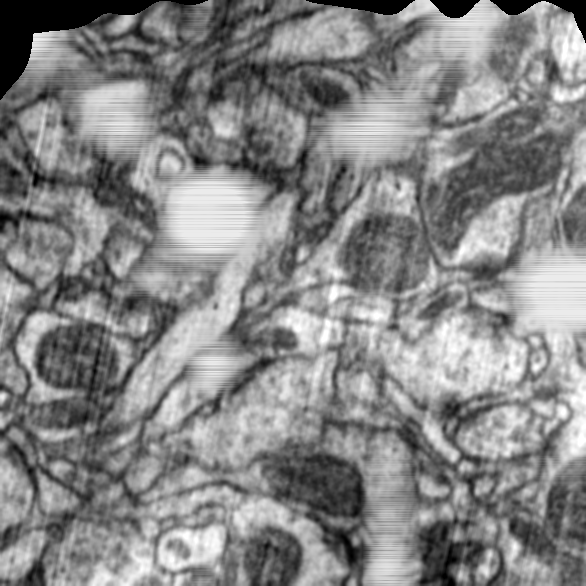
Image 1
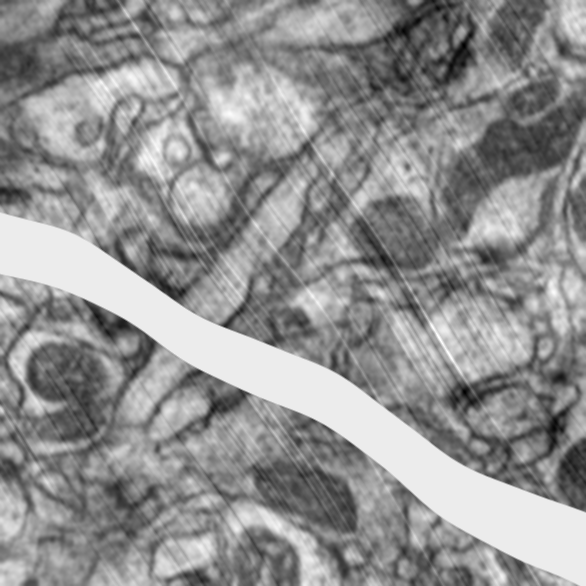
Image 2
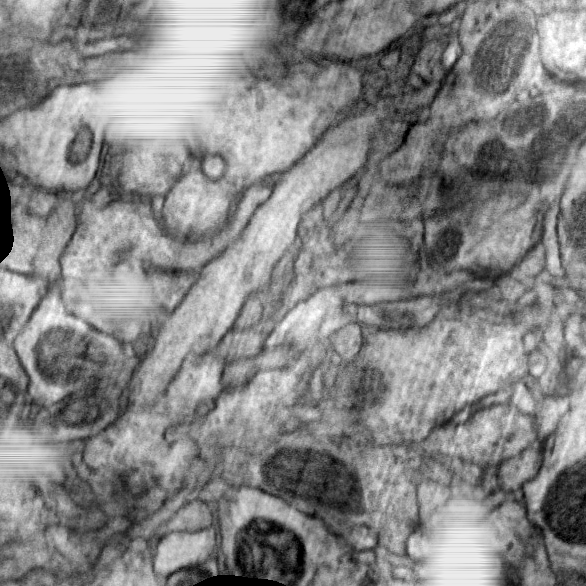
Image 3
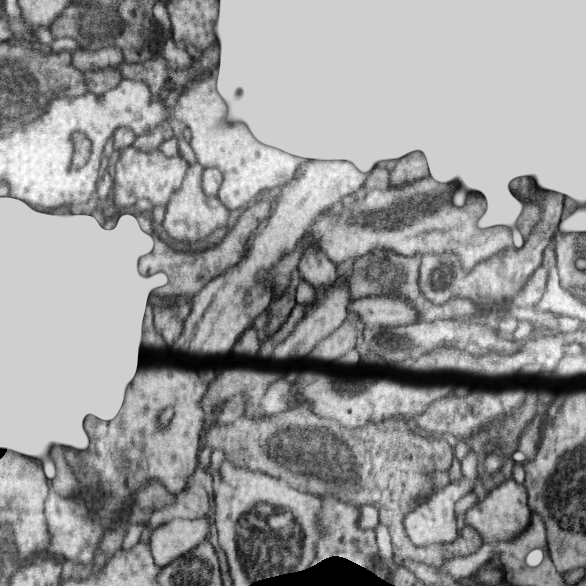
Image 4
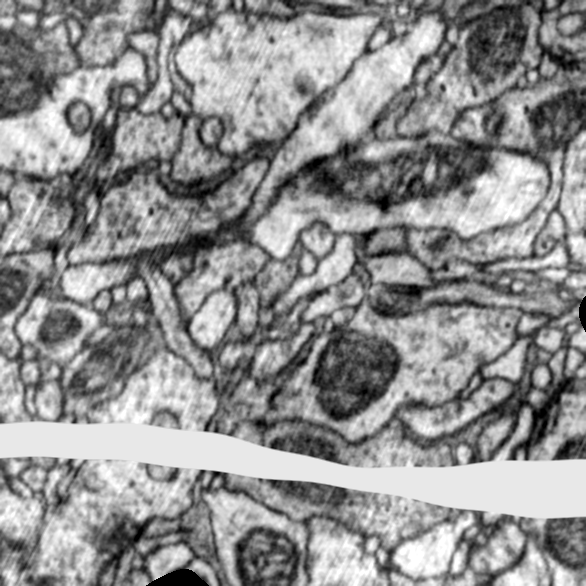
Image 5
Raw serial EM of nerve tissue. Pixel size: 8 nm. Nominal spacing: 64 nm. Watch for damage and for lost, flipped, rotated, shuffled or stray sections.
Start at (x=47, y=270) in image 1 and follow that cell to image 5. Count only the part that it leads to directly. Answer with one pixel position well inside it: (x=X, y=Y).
(x=43, y=212)

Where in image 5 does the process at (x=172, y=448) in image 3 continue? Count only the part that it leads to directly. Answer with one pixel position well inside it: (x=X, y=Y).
(x=114, y=495)

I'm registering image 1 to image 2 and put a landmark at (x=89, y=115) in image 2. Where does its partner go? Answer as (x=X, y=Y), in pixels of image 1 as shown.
(x=81, y=132)

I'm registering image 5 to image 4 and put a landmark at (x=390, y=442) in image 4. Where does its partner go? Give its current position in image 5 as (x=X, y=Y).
(x=390, y=451)

